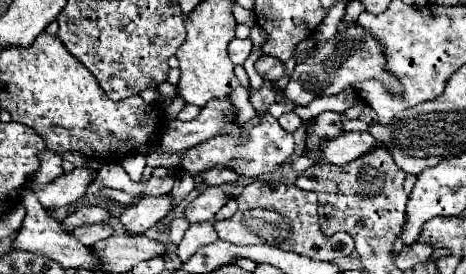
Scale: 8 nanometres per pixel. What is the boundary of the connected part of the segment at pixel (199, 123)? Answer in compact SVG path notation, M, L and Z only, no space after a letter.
M225 96L221 100L211 100L209 104L205 104L201 114L191 122L167 122L165 132L159 140L159 150L179 152L217 136L217 132L221 132L221 128L225 126L225 112L229 112L231 108L237 112L231 96Z

